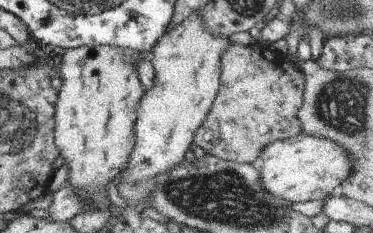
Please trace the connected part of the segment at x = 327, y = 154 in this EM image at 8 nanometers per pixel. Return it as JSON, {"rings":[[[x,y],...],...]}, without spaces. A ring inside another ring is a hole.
{"rings":[[[300,133],[286,140],[268,143],[253,164],[257,169],[257,181],[264,192],[284,202],[294,203],[324,200],[334,194],[338,186],[349,178],[351,163],[345,150],[332,141]]]}

